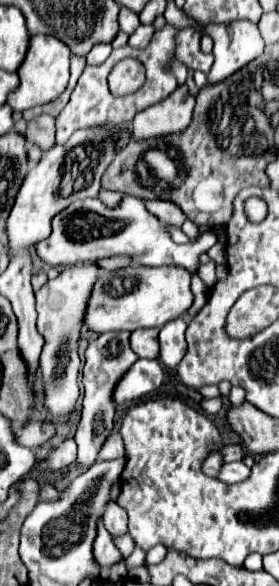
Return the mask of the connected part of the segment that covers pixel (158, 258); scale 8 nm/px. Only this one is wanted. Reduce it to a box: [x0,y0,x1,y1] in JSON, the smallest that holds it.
[34,196,219,272]

